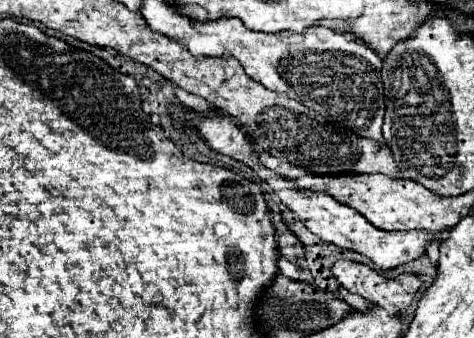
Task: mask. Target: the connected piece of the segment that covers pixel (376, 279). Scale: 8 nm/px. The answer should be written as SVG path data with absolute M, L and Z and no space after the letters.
M338 260L332 266L332 272L334 272L336 280L340 282L340 286L344 286L348 292L360 294L368 302L384 308L390 316L402 316L408 310L408 306L412 304L412 300L416 298L416 294L420 292L420 286L422 286L420 278L414 276L414 274L402 274L402 276L398 276L394 280L386 280L382 274L378 274L370 266L358 264L358 262L350 262L350 260Z

